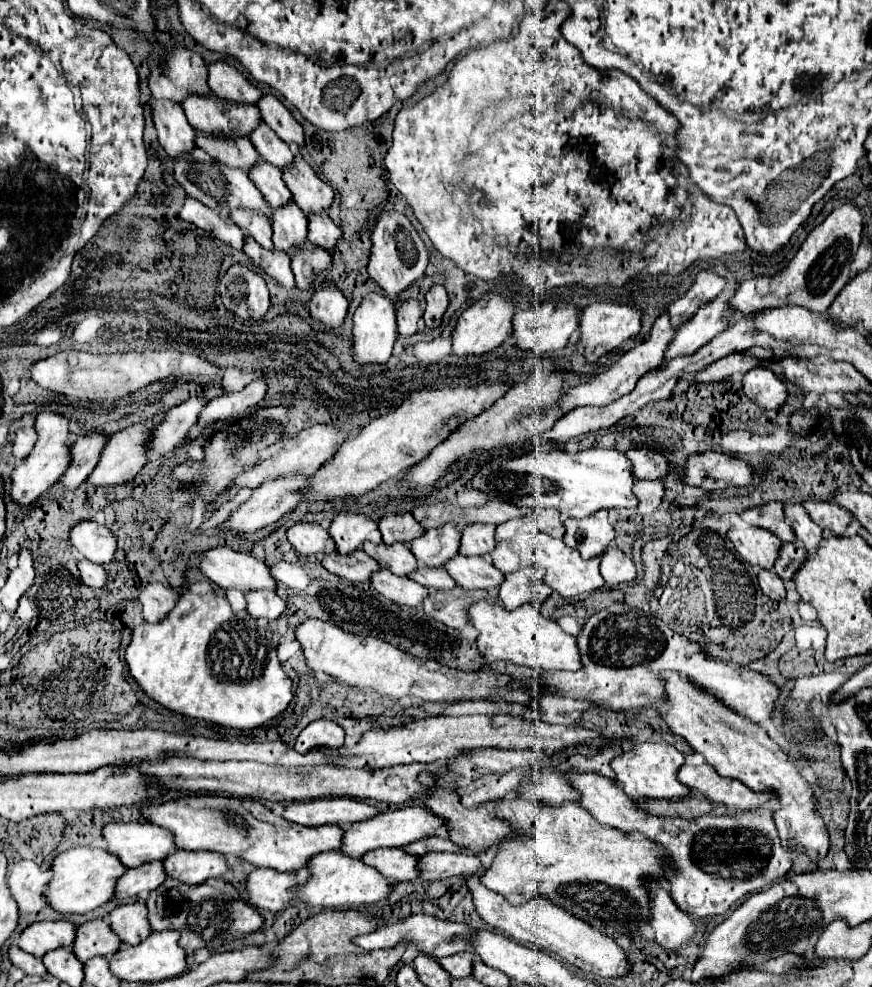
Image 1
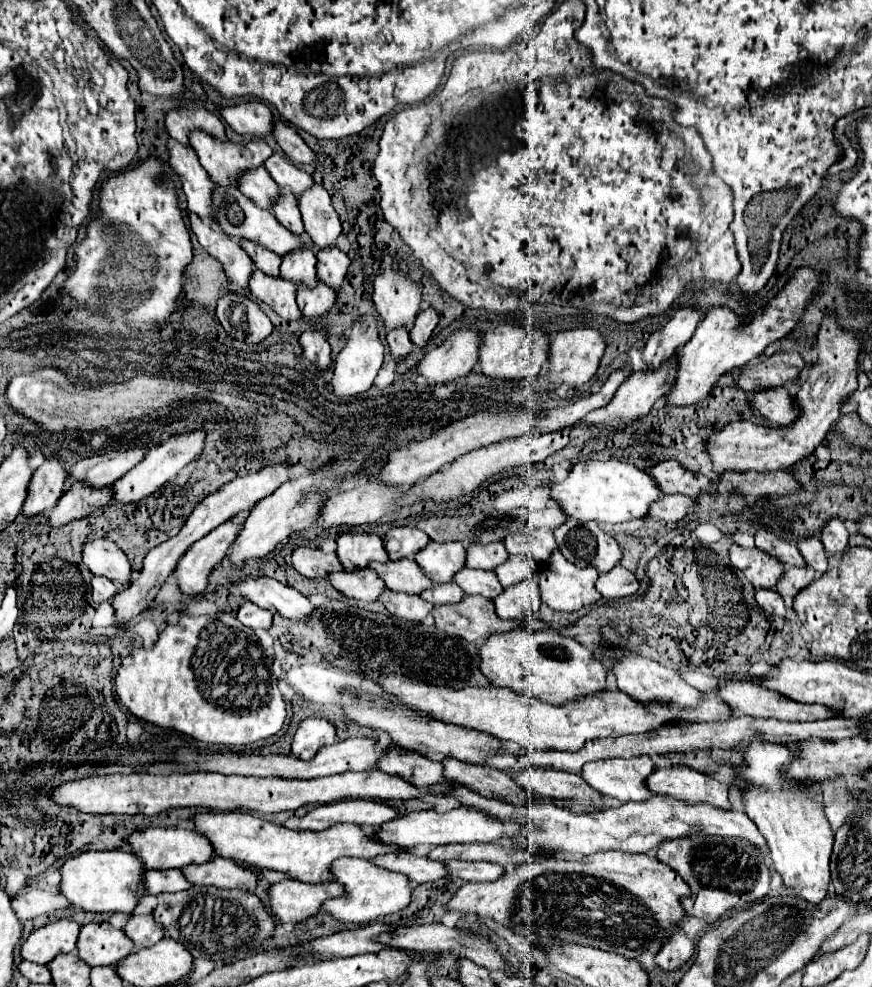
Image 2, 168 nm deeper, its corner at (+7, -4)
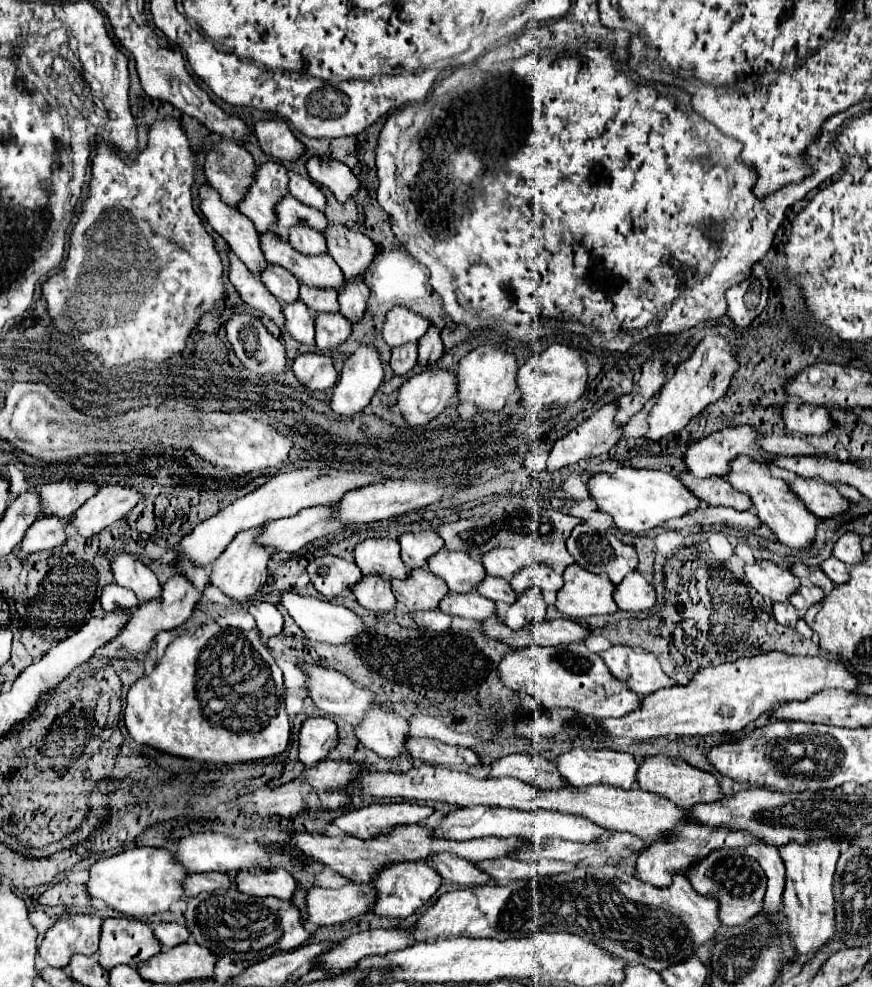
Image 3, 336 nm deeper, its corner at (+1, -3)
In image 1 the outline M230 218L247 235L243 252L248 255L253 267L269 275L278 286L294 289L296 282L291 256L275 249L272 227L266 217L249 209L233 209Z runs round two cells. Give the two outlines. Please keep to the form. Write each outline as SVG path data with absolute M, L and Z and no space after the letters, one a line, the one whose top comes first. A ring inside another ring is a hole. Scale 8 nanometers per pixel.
M233 209L230 218L231 222L238 225L242 232L263 249L275 249L271 224L261 213L249 209Z
M246 236L243 252L248 255L255 269L269 275L278 286L287 290L296 287L294 273L291 269L291 256L288 254L276 249L263 249L249 236Z

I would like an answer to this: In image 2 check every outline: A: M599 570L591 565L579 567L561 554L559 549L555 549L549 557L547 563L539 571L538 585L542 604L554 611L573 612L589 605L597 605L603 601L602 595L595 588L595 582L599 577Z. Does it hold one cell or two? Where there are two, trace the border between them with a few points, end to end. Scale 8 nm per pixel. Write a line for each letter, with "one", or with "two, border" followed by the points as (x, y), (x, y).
A: one

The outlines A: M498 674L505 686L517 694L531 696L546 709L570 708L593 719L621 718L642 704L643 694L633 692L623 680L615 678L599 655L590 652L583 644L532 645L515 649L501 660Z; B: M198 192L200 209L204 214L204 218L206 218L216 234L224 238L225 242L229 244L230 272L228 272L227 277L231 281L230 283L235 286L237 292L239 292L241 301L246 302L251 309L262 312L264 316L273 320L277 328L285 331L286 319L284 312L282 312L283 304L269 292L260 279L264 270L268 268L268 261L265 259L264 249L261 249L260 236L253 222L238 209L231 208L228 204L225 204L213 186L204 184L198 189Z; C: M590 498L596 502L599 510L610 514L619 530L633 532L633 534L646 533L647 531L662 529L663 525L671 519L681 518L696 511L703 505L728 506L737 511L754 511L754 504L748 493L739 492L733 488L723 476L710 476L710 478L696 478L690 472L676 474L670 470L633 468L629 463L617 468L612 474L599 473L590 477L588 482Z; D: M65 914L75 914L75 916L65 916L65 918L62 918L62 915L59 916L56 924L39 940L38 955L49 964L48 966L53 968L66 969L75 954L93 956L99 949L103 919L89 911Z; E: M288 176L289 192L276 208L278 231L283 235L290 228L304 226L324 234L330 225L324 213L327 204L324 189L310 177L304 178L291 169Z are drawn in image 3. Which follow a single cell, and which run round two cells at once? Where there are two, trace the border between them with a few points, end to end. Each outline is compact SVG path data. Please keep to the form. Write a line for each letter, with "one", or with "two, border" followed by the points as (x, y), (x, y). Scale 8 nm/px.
A: one
B: two, border (230, 251), (250, 272), (259, 278)
C: two, border (680, 476), (680, 481), (703, 504)
D: one
E: two, border (287, 193), (305, 204), (323, 213)

